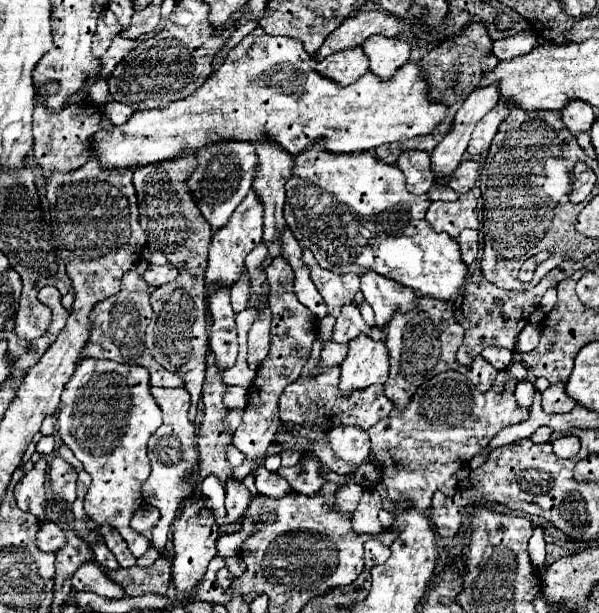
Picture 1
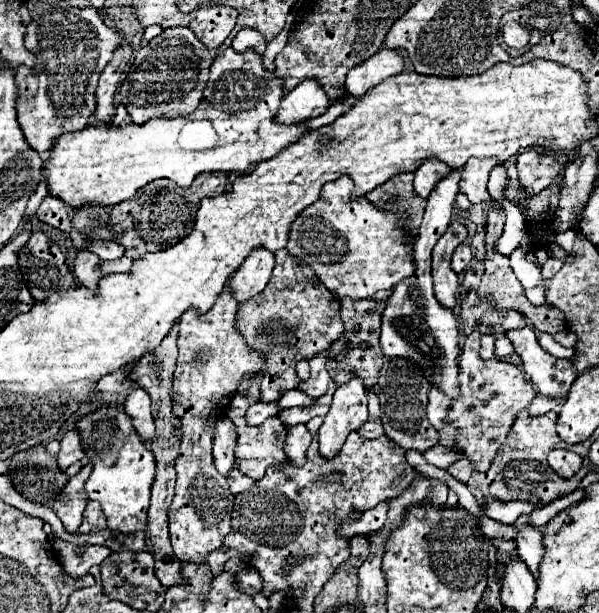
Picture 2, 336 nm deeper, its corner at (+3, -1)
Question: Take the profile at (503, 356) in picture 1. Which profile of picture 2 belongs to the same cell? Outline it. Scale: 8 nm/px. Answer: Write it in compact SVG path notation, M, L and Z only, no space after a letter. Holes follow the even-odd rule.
M493 334L481 336L481 352L479 352L481 358L493 358L495 356L495 340L497 340L497 336L493 336Z

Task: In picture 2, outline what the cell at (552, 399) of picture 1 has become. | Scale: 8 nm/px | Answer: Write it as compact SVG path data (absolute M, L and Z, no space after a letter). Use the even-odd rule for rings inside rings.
M531 326L521 330L507 332L507 338L515 346L515 354L523 360L523 370L529 380L535 384L537 394L545 396L567 396L573 380L577 378L577 370L571 360L559 360L547 354L539 342L537 334Z

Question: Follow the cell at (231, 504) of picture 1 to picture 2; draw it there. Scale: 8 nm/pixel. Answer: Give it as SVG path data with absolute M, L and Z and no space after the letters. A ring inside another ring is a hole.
M223 416L215 422L213 434L213 460L217 470L227 476L231 468L235 468L235 428L233 422Z

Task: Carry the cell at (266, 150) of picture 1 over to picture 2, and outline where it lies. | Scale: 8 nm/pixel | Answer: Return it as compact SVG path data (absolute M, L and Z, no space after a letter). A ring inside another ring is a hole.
M257 248L255 252L251 252L251 256L241 264L239 272L235 272L235 276L231 276L229 282L229 290L237 304L245 304L255 294L263 292L263 288L269 282L273 266L275 256L265 248Z

